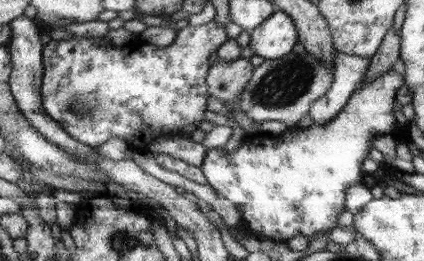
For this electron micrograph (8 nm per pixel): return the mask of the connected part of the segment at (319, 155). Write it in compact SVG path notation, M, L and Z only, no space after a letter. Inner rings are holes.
M389 70L357 88L332 122L313 124L308 128L291 127L279 135L249 135L234 152L227 153L224 147L208 147L206 156L199 166L200 170L204 173L207 184L220 196L234 202L242 214L245 230L253 236L284 243L298 235L307 236L312 240L337 225L338 217L346 210L346 190L354 184L362 184L365 173L360 170L360 166L369 156L373 138L377 137L377 134L391 133L397 126L393 107L397 103L397 90L404 84L404 74Z

